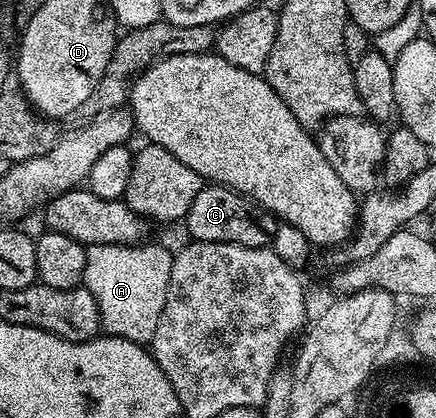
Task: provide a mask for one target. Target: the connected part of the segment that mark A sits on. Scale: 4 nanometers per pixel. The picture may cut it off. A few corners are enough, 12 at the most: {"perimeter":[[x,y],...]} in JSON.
{"perimeter":[[93,245],[83,283],[100,327],[148,345],[172,251]]}

